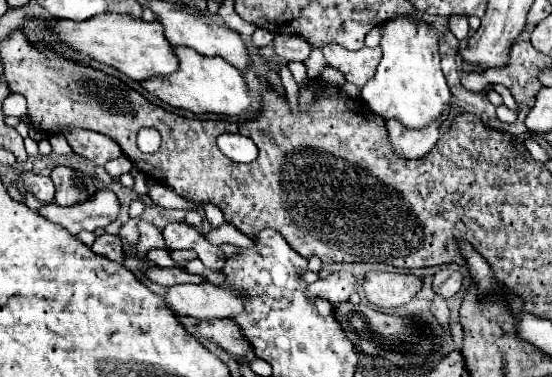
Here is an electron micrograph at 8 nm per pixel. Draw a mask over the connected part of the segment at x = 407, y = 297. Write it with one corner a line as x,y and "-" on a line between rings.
370,271
364,279
366,299
378,309
396,309
408,305
412,297
422,289
422,279
408,273

